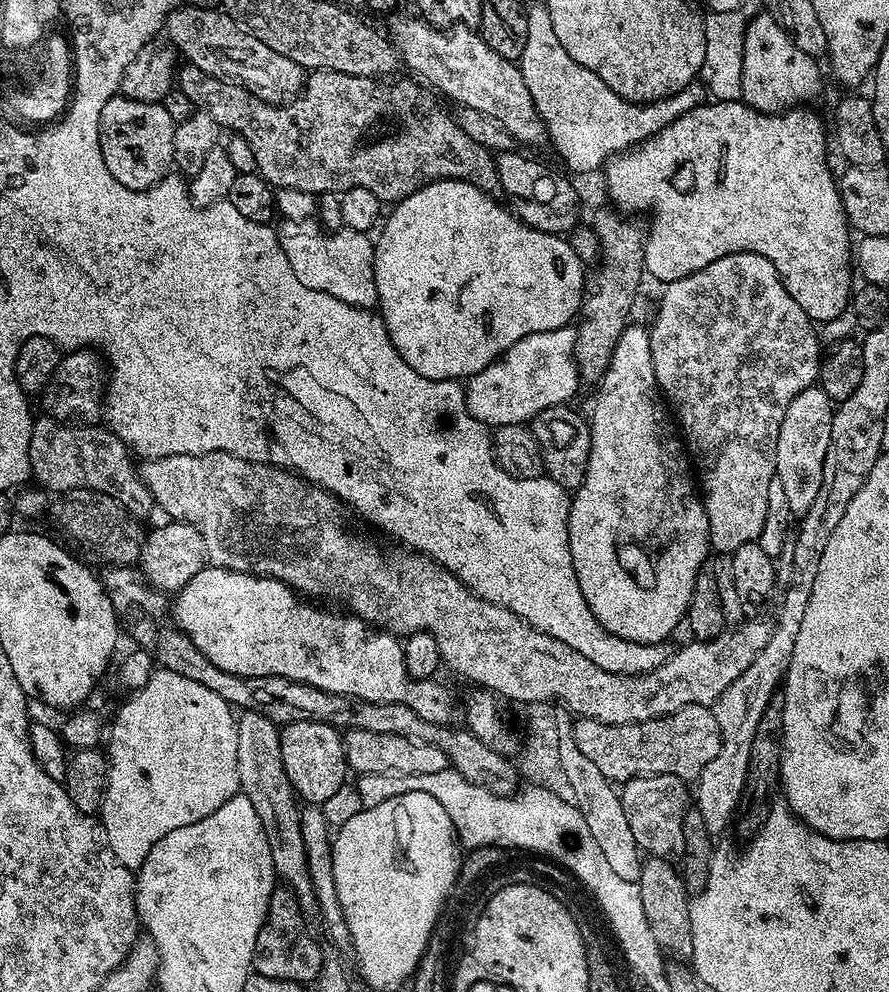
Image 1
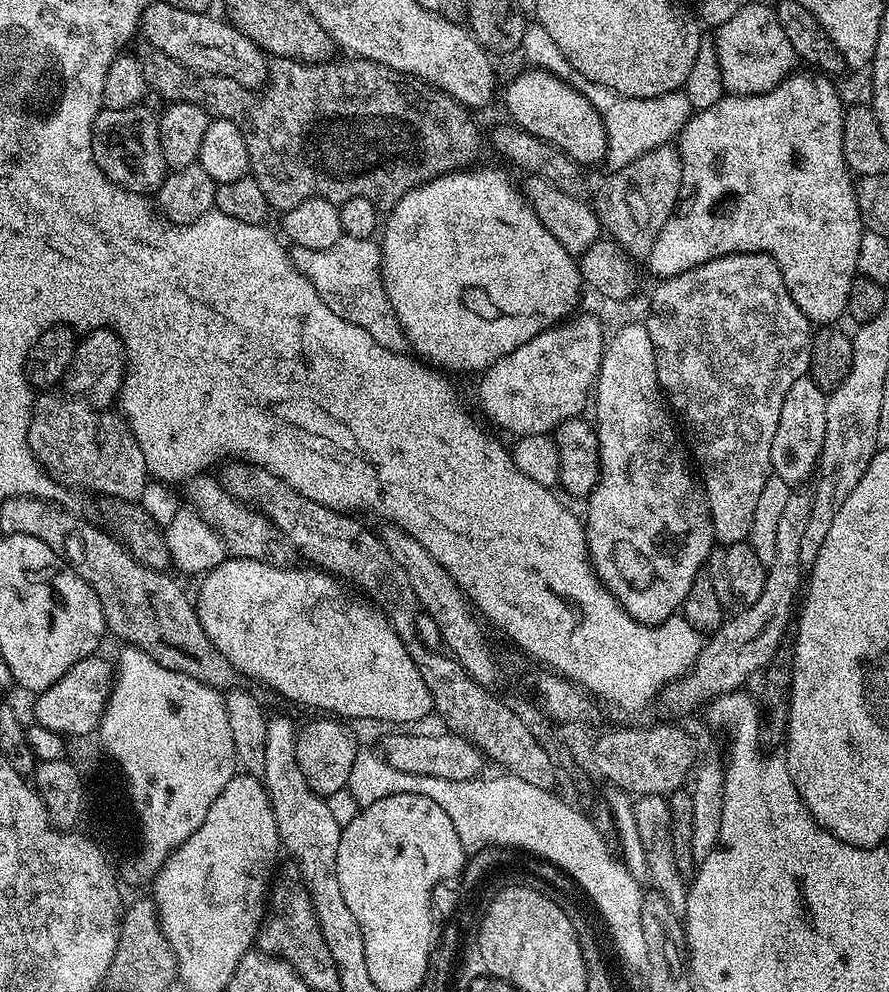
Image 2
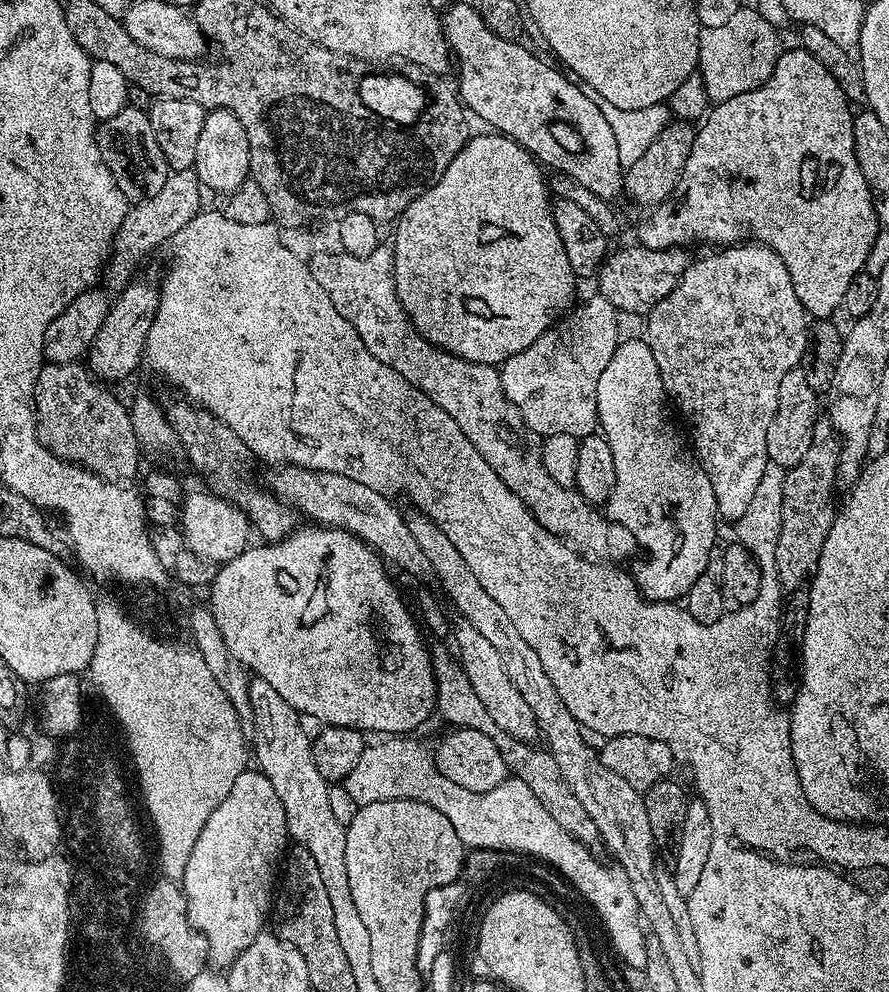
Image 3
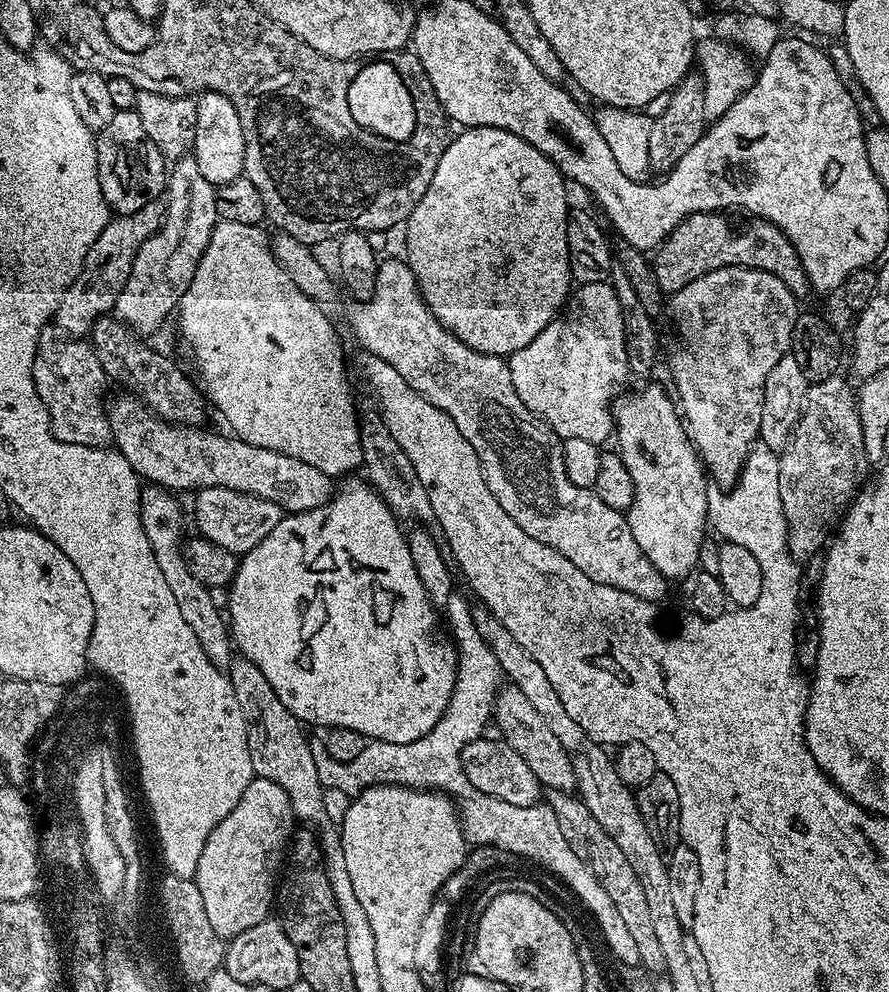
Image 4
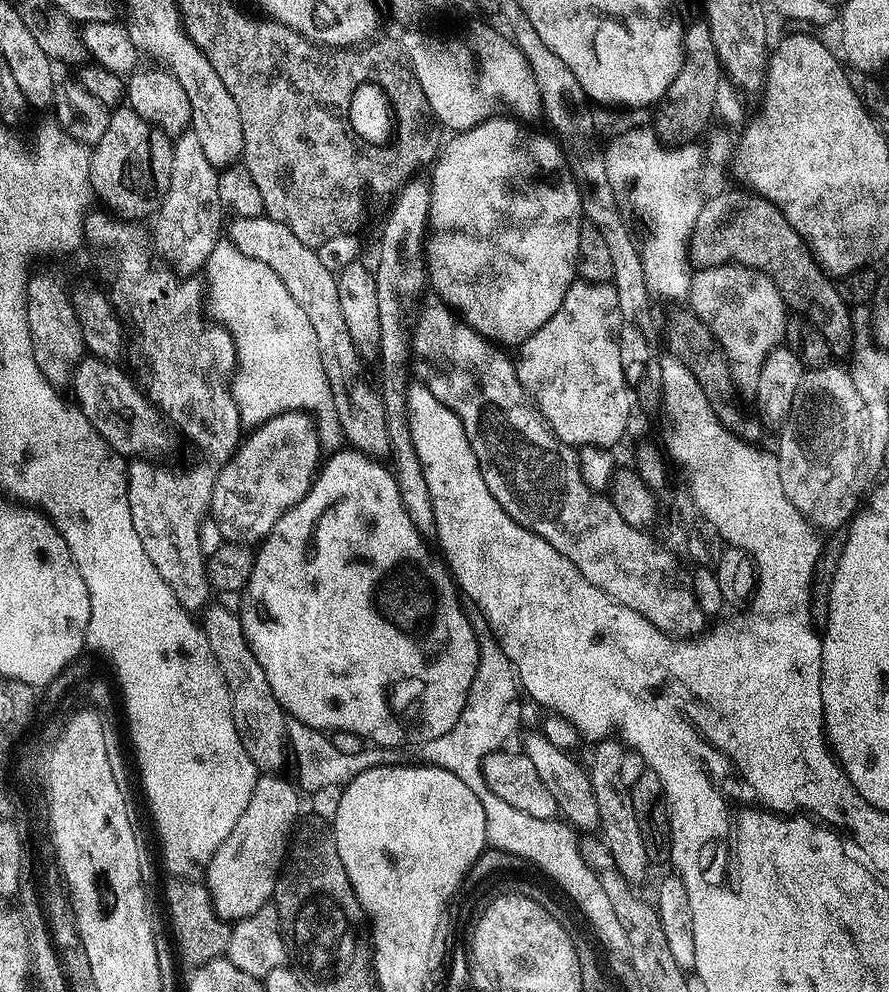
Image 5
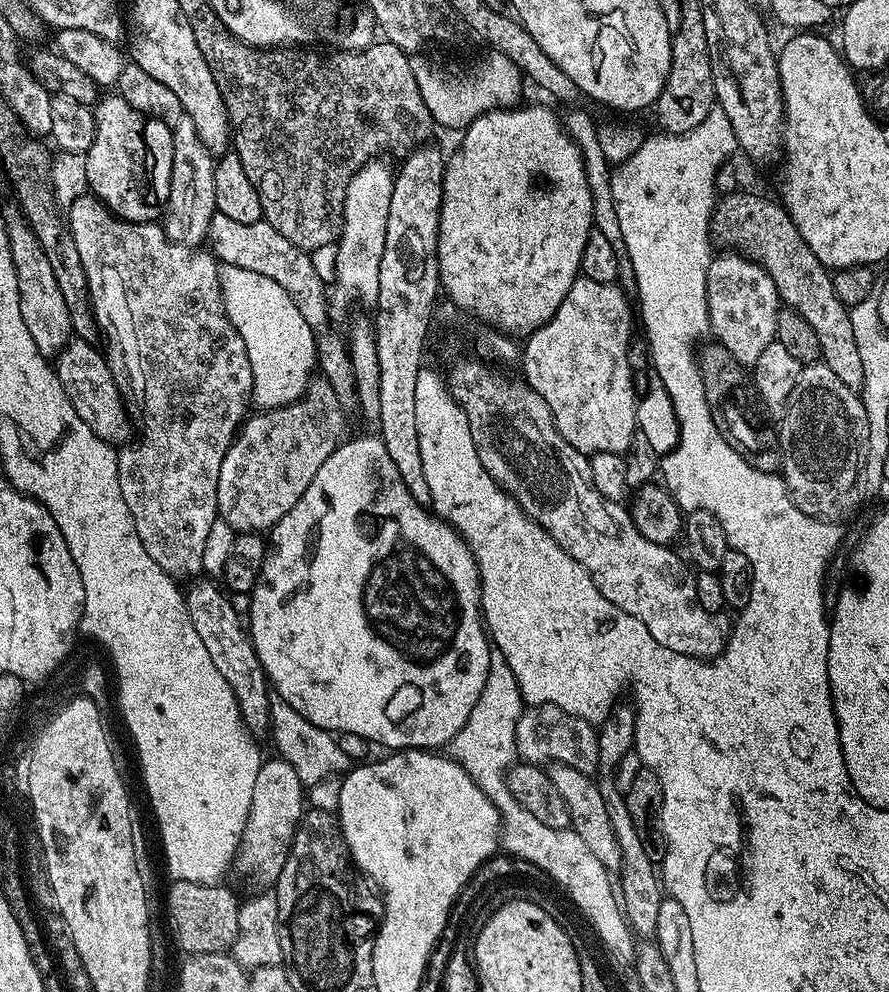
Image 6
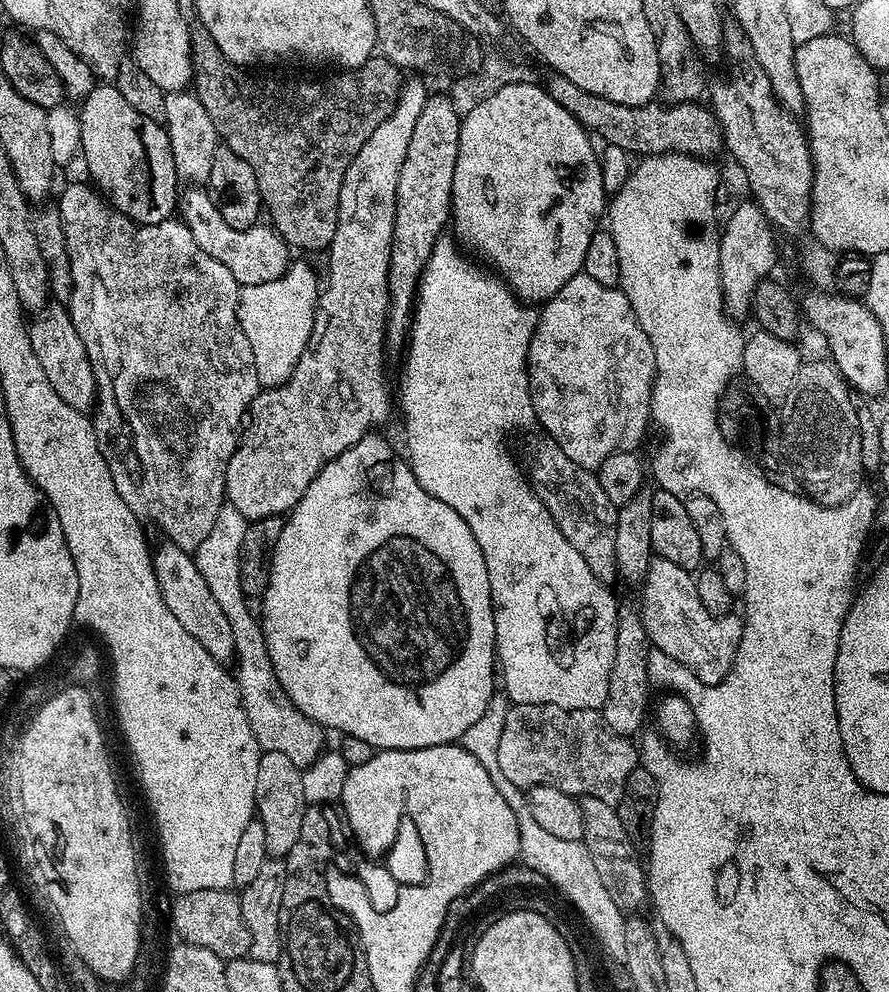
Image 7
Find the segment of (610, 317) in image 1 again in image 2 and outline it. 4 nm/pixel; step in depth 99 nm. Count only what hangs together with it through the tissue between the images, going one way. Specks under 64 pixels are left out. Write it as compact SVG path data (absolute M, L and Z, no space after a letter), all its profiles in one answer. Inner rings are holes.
M663 144L630 162L624 168L612 170L596 188L596 197L591 197L592 209L601 229L611 239L617 240L628 251L633 261L647 261L658 234L666 226L680 202L684 186L684 157L679 147Z

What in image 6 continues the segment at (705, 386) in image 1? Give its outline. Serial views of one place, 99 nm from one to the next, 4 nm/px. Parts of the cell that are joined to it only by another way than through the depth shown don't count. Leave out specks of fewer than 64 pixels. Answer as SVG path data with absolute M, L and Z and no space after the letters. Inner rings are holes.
M724 250L713 255L710 262L706 274L706 294L711 335L726 346L726 350L730 350L740 364L754 366L762 350L776 340L778 313L782 311L782 301L770 274L739 252Z

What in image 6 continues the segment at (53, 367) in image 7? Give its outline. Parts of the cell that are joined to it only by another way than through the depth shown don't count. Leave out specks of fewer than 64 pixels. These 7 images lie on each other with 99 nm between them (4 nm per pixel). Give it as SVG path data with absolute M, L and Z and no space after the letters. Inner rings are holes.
M73 338L69 340L67 346L61 350L60 355L55 357L54 367L58 382L66 390L74 410L78 410L78 418L86 422L102 438L113 446L124 446L128 440L134 436L134 424L128 421L128 416L124 413L126 401L122 395L121 385L116 385L117 377L108 365L105 353L96 349L97 345L90 340Z

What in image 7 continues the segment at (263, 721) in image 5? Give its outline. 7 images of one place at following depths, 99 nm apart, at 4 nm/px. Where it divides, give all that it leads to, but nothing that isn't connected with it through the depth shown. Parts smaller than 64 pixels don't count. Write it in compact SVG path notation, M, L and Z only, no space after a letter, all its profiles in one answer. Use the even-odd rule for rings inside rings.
M161 542L155 545L152 555L154 574L158 578L158 590L166 606L170 606L170 614L182 622L186 634L191 634L202 642L206 654L215 660L228 662L235 657L234 636L230 634L230 622L226 622L226 614L222 614L222 606L214 594L210 594L210 586L206 586L206 578L198 570L195 559L189 553L183 552L176 544Z

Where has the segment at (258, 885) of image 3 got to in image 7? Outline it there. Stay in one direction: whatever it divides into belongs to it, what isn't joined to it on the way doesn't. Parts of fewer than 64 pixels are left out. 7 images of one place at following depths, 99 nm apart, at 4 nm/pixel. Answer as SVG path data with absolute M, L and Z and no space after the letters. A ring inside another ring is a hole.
M260 753L255 815L262 822L262 830L266 830L266 850L269 857L287 857L294 842L298 842L298 834L302 834L306 805L302 794L301 771L301 768L294 766L294 762L290 762L290 758L285 758L282 754Z

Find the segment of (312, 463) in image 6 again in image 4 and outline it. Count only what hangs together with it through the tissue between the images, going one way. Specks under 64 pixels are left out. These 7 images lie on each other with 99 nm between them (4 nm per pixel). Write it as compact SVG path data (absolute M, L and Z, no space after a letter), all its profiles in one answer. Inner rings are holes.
M203 488L195 493L196 528L203 539L214 542L214 546L222 546L222 550L230 550L243 554L254 550L274 526L278 526L282 511L274 502L264 501L260 497L238 490L226 488Z

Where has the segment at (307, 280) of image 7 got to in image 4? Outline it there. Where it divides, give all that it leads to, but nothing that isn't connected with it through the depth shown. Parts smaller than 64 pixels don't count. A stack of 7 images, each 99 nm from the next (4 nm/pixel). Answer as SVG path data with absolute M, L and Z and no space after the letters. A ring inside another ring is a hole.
M217 219L214 230L210 234L210 242L206 246L206 250L202 254L202 258L198 262L198 270L194 274L194 278L190 282L190 286L186 290L186 294L180 300L180 306L178 309L178 317L180 316L180 332L184 335L184 340L188 343L188 348L192 351L192 360L196 363L196 372L200 375L200 380L198 378L199 387L202 389L203 395L207 397L210 401L211 407L217 408L218 411L224 415L224 420L233 428L231 431L235 433L237 437L245 440L247 443L252 444L254 447L265 447L266 450L278 451L284 455L288 455L290 458L300 459L302 462L309 463L310 466L317 467L318 470L322 470L323 474L331 476L333 478L344 478L352 472L361 467L362 464L362 450L360 449L360 424L358 423L358 412L356 416L356 404L352 401L352 388L348 385L348 376L344 373L344 348L340 345L340 336L336 333L336 328L334 325L328 321L328 316L321 305L315 304L312 299L306 294L302 294L302 290L298 290L298 286L294 286L294 282L284 273L284 267L281 266L276 260L276 255L272 253L271 247L266 243L266 236L264 240L263 227L254 224L243 224L242 222L226 222L222 219Z

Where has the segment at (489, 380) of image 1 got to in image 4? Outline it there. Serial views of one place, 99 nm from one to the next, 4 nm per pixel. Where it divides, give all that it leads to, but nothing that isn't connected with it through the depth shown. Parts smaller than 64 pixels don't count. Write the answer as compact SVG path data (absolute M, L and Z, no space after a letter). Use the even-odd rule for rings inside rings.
M611 283L582 284L569 295L568 303L561 315L530 342L530 346L522 346L513 356L507 357L510 370L510 382L514 382L514 390L518 390L518 398L544 421L561 441L570 438L582 438L597 446L613 435L614 421L610 401L617 395L616 384L620 384L629 375L626 358L626 342L624 341L624 311L618 302L618 294Z

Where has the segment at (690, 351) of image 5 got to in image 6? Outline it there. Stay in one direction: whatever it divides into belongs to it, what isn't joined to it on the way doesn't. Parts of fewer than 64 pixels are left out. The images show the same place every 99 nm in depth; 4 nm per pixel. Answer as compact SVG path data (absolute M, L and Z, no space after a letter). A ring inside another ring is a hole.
M719 342L711 343L705 343L699 349L698 359L702 386L714 426L718 426L718 430L726 438L729 446L735 448L746 458L756 458L754 454L760 456L760 454L777 451L777 433L773 429L771 432L770 429L763 428L764 420L760 417L761 409L757 407L758 397L750 379L749 369L740 364L738 358L734 358L734 354L730 354L730 350L726 350L726 346L722 346Z

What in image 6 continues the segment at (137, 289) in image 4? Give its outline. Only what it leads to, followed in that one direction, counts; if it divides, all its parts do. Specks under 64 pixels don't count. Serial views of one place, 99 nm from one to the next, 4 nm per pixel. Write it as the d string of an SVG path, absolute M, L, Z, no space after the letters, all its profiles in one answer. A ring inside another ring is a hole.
M189 118L179 120L172 128L172 177L170 198L162 217L164 233L174 242L189 246L200 246L208 239L212 215L217 212L214 198L213 153L208 151Z

